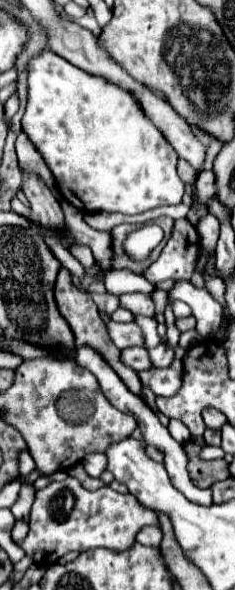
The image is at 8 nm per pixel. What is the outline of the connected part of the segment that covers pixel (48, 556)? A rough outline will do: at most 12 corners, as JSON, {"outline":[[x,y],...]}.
{"outline":[[75,477],[37,491],[19,547],[49,567],[69,551],[125,551],[157,513]]}

